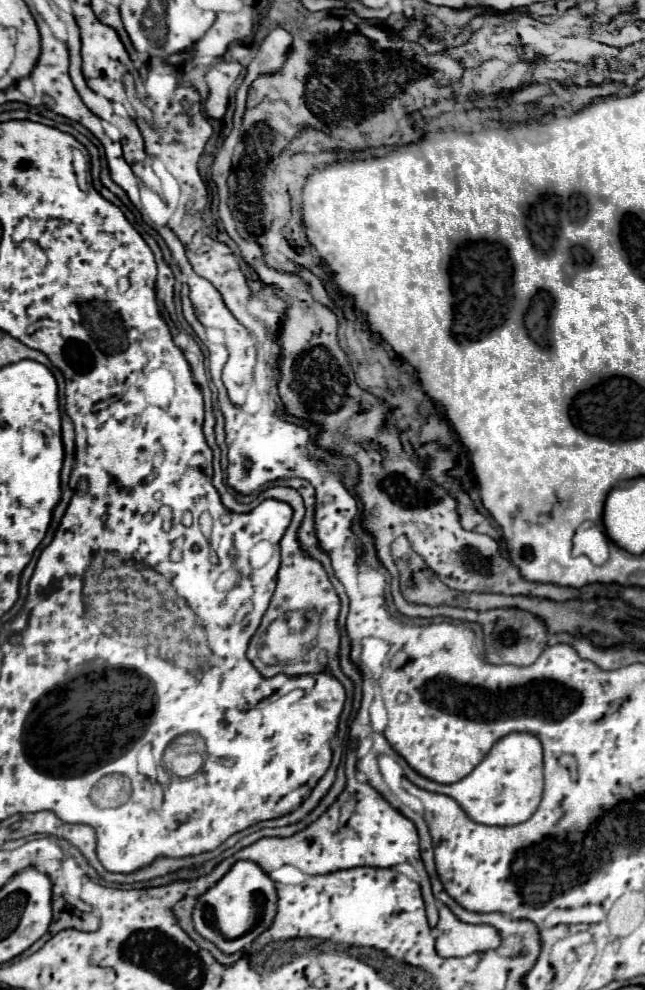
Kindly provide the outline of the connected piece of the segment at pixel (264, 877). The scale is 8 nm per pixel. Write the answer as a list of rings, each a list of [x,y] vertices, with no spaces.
[[[236,862],[230,872],[206,894],[202,894],[194,908],[194,928],[196,932],[218,946],[224,954],[240,952],[244,946],[252,944],[276,916],[276,888],[270,876],[260,870],[256,862]]]

